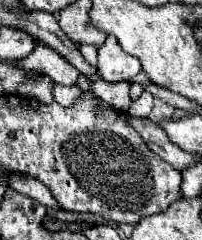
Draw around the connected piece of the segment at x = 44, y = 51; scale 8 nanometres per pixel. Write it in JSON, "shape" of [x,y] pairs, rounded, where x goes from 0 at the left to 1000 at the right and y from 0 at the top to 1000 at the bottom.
{"shape":[[[198,171],[178,179],[168,221],[139,246],[89,254],[79,279],[248,313],[297,354],[376,354],[386,313],[396,313],[396,296],[366,271],[347,271],[307,229],[287,229],[277,213],[257,213]]]}

